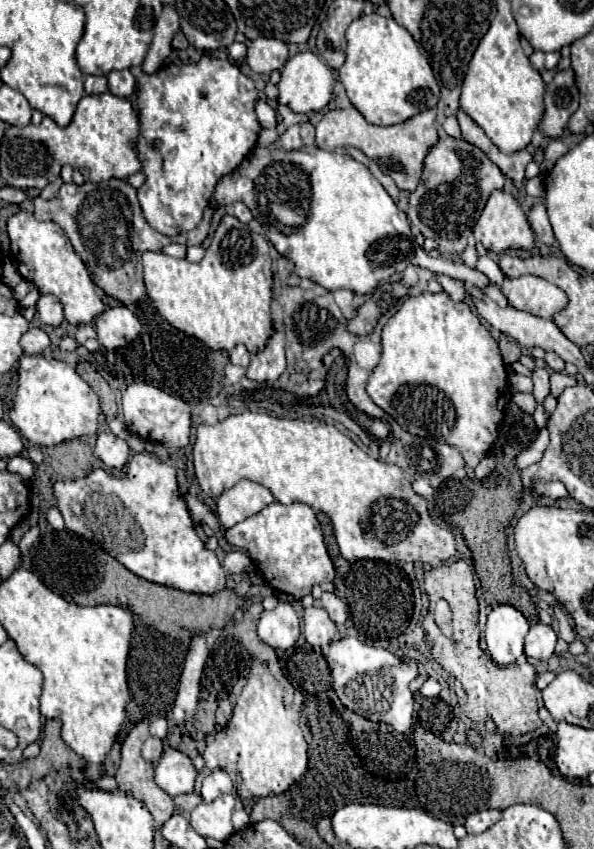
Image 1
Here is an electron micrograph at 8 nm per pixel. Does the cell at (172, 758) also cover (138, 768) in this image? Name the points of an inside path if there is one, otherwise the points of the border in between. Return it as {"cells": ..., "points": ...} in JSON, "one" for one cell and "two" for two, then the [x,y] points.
{"cells":"two","points":[[154,764],[155,783],[157,783],[157,785],[159,785],[159,787],[161,787],[161,789],[165,791],[165,793],[168,793],[173,798]]}

